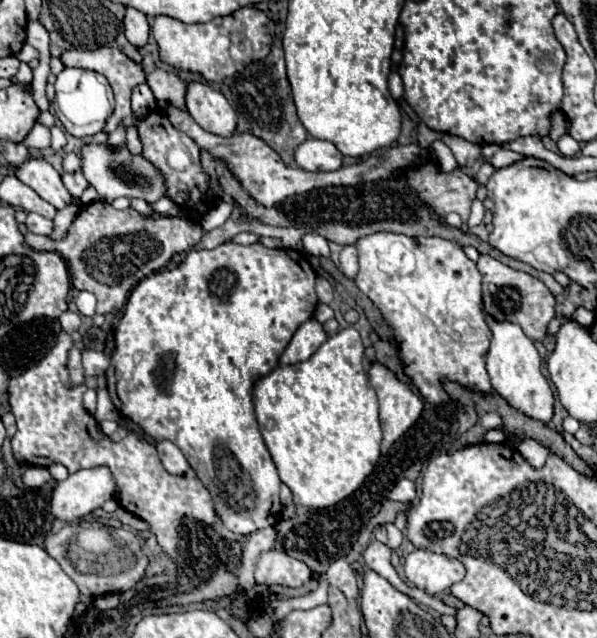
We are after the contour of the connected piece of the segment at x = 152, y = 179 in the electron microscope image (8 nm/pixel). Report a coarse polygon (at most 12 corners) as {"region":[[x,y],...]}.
{"region":[[126,146],[82,148],[82,174],[104,202],[156,202],[164,178]]}

